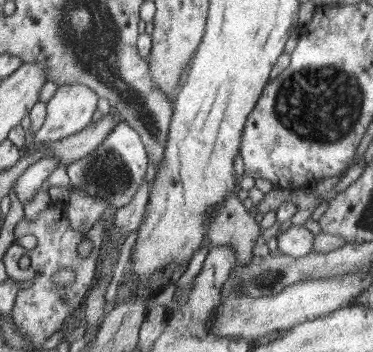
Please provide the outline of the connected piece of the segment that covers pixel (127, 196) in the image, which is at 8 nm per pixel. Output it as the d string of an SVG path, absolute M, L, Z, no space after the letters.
M119 122L116 128L106 136L105 141L96 148L90 156L84 156L67 167L68 187L50 187L49 194L52 202L67 203L69 194L76 188L94 198L106 198L108 206L116 209L127 206L138 191L144 173L146 173L146 151L144 142L140 141L139 133L128 122Z

